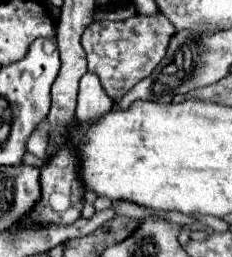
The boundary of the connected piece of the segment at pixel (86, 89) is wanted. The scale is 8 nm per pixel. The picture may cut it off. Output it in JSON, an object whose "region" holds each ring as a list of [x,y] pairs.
{"region":[[[86,72],[80,80],[76,118],[80,122],[90,122],[90,120],[96,120],[98,116],[102,116],[110,108],[114,108],[114,102],[102,90],[100,80],[96,78],[96,74]]]}

